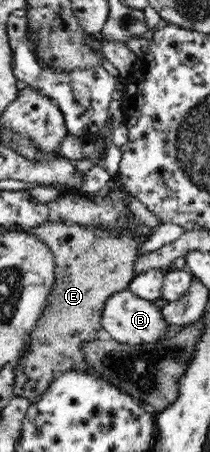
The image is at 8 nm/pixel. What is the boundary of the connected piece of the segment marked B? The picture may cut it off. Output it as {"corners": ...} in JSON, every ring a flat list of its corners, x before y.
{"corners":[[129,289,111,295,107,299,101,317,101,327,110,333,112,339,133,346,164,341,168,326,162,310,154,304,154,301,140,299,140,296,134,295]]}

